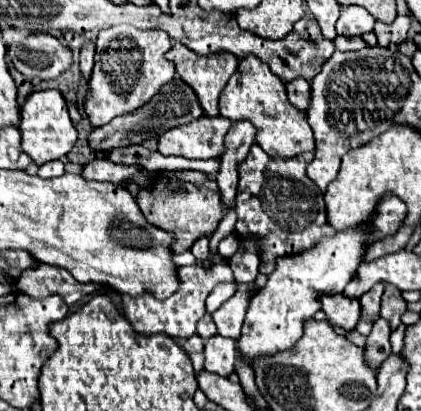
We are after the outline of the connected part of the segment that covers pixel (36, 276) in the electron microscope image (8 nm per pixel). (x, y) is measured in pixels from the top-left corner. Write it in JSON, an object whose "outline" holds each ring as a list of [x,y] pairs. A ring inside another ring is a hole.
{"outline":[[[39,263],[39,267],[27,269],[27,273],[23,273],[23,277],[17,283],[17,289],[33,299],[47,299],[51,295],[59,295],[67,305],[73,305],[83,295],[97,291],[99,285],[83,285],[75,281],[75,277],[71,277],[67,269]]]}

